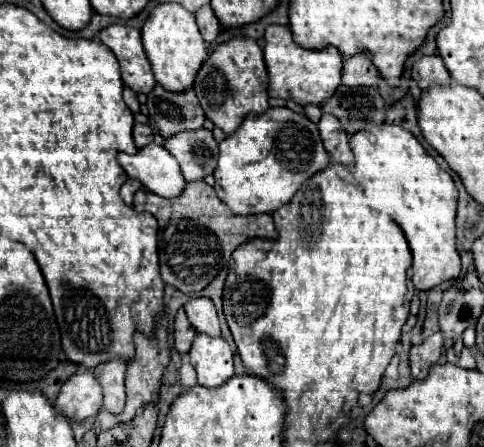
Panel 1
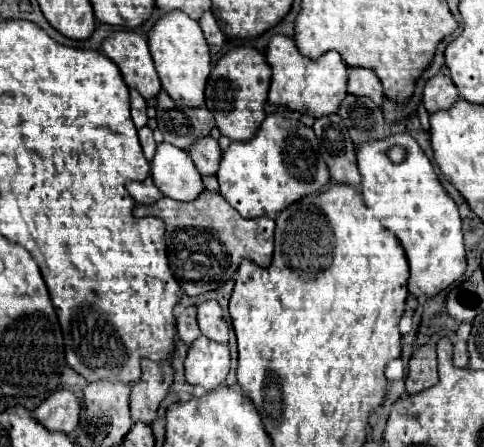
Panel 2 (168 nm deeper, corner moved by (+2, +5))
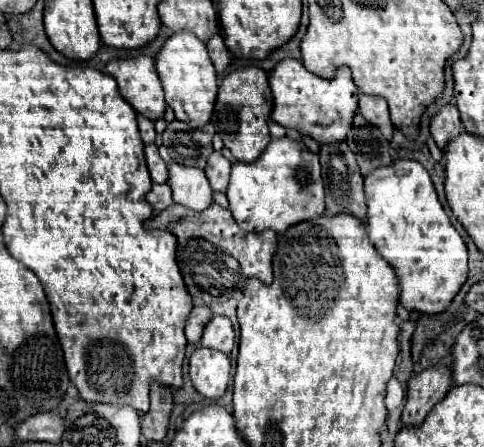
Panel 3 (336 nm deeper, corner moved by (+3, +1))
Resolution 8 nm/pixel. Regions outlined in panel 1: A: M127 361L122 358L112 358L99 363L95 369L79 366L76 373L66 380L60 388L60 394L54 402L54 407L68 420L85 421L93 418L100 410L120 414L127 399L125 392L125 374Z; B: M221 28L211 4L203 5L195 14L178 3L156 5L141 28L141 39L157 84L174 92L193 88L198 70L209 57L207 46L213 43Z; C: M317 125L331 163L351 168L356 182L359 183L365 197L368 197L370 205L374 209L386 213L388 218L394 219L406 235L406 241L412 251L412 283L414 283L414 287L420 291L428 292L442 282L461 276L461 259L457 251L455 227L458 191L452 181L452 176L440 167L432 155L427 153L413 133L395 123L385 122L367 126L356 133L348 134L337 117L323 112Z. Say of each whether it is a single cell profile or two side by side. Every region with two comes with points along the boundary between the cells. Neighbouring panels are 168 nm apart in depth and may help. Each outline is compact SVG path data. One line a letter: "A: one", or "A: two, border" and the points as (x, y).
A: two, border (94, 370), (96, 378), (102, 387), (102, 409)
B: two, border (195, 14), (194, 19), (197, 28), (207, 45)
C: two, border (350, 134), (348, 143), (353, 159), (352, 168)

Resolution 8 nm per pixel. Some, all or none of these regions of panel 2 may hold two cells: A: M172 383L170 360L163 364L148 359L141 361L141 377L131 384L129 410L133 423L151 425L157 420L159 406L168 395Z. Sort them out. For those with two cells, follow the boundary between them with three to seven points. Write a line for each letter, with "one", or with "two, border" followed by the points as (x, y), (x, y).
A: one

